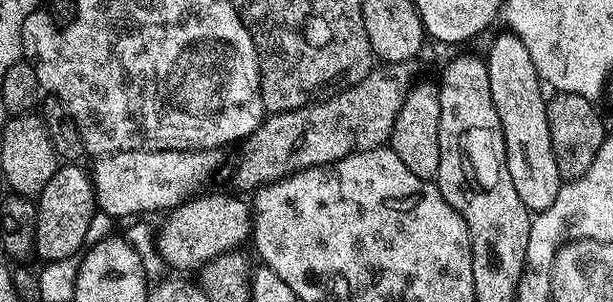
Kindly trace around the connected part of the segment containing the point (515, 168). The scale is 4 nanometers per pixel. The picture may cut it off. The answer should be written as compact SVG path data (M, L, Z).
M502 30L502 33L490 44L490 53L484 56L488 66L488 82L492 90L492 102L496 106L496 114L500 114L500 126L504 130L504 146L506 147L506 165L508 174L512 174L512 186L516 186L516 194L520 194L520 202L531 214L544 212L556 200L557 192L564 183L562 175L556 170L556 158L552 154L552 138L548 134L548 114L546 113L547 97L542 97L544 85L536 74L536 66L532 66L532 57L524 47L524 42L513 32Z

